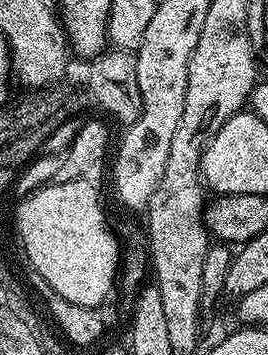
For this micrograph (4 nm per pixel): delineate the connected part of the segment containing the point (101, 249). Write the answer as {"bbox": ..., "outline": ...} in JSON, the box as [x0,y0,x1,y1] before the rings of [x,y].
{"bbox":[17,178,120,309],"outline":[[[82,178],[67,184],[50,183],[25,196],[17,206],[22,210],[20,247],[24,253],[26,250],[26,259],[34,266],[33,274],[44,277],[44,281],[48,281],[50,288],[60,293],[60,297],[76,305],[98,309],[103,306],[101,303],[105,301],[106,294],[115,290],[116,276],[120,271],[120,243],[117,238],[114,240],[106,224],[98,191],[90,182],[89,178]]]}

